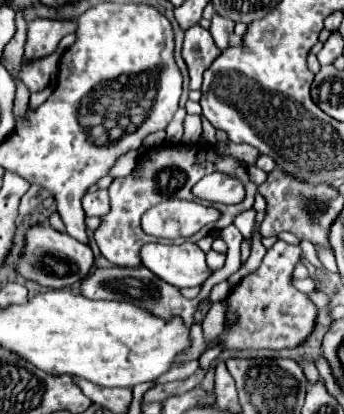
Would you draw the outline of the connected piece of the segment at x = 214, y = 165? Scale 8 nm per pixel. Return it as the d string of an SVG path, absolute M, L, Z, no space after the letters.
M169 145L169 147L157 147L151 149L149 153L145 153L139 161L137 161L137 171L133 171L127 177L117 177L113 181L113 185L109 187L109 197L111 197L111 209L107 215L101 217L101 225L95 231L95 241L99 245L99 251L103 253L103 257L119 267L139 267L141 265L141 257L139 257L139 249L145 243L151 241L159 241L157 237L151 237L147 233L143 233L141 229L141 215L153 207L155 203L167 201L167 199L193 199L191 187L203 179L207 173L227 173L229 177L235 177L239 181L243 181L245 187L245 198L239 205L220 205L221 217L220 221L214 224L204 226L199 232L191 236L191 242L197 243L200 239L209 234L212 229L222 230L229 226L234 217L251 209L253 207L253 197L257 193L257 185L249 181L245 163L233 159L233 157L219 157L213 149L207 149L205 155L199 149L179 149L177 145Z

